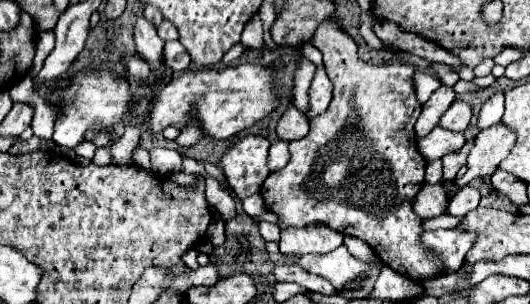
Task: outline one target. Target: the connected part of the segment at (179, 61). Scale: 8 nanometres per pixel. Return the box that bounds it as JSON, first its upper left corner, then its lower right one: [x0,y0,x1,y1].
[164,42,190,72]

